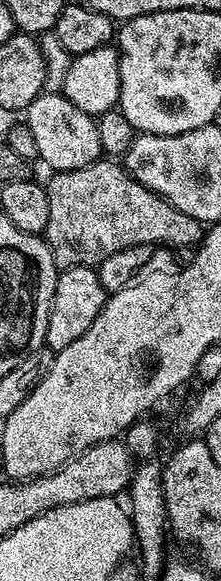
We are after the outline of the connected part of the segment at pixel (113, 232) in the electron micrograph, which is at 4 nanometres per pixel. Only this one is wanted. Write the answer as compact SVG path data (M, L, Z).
M106 159L101 162L102 170L94 165L84 166L78 170L55 172L46 185L48 195L48 227L44 234L45 244L50 250L52 264L59 271L72 267L89 265L96 267L108 255L124 251L124 247L133 245L191 245L197 246L204 236L203 222L176 211L170 201L148 191L146 187L126 172L117 160Z

